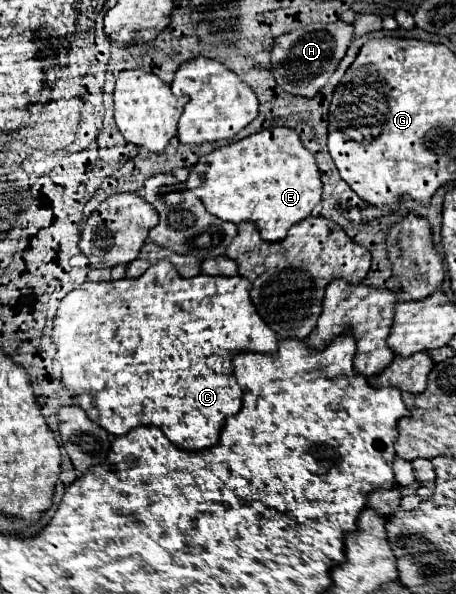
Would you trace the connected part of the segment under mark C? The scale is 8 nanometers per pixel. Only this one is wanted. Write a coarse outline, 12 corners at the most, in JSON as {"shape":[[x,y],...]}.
{"shape":[[248,279],[84,283],[62,383],[120,437],[214,447],[232,357],[276,353]]}

